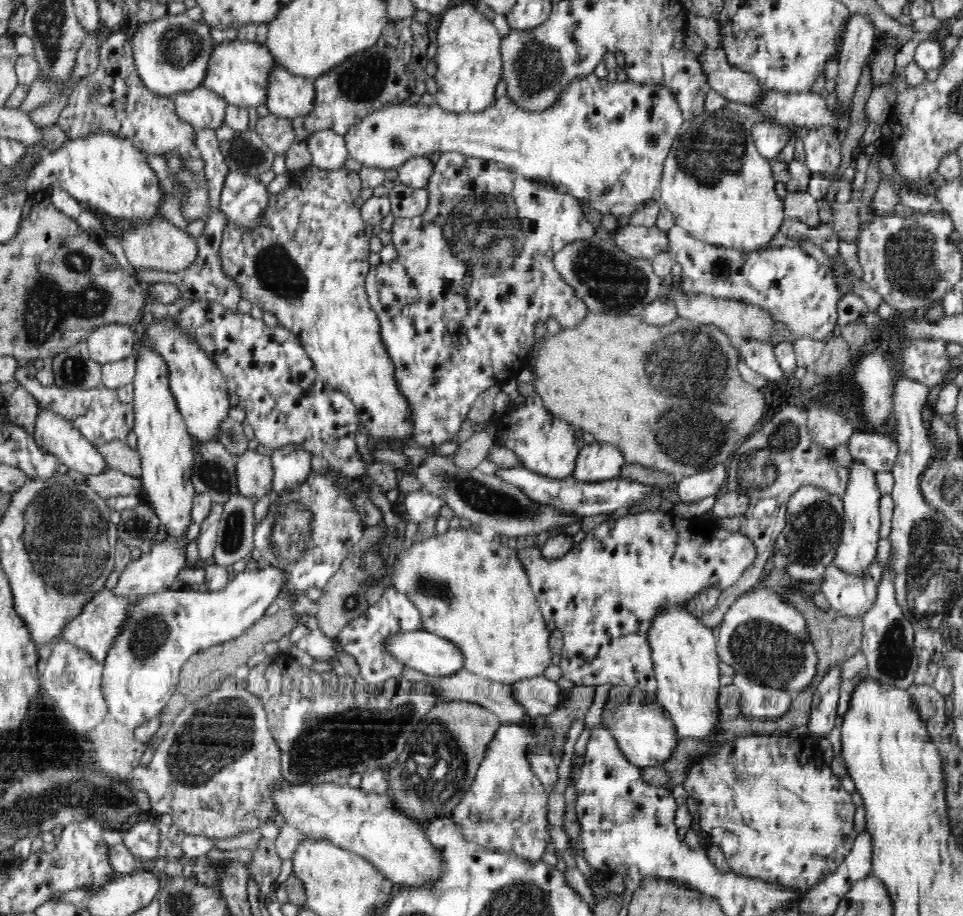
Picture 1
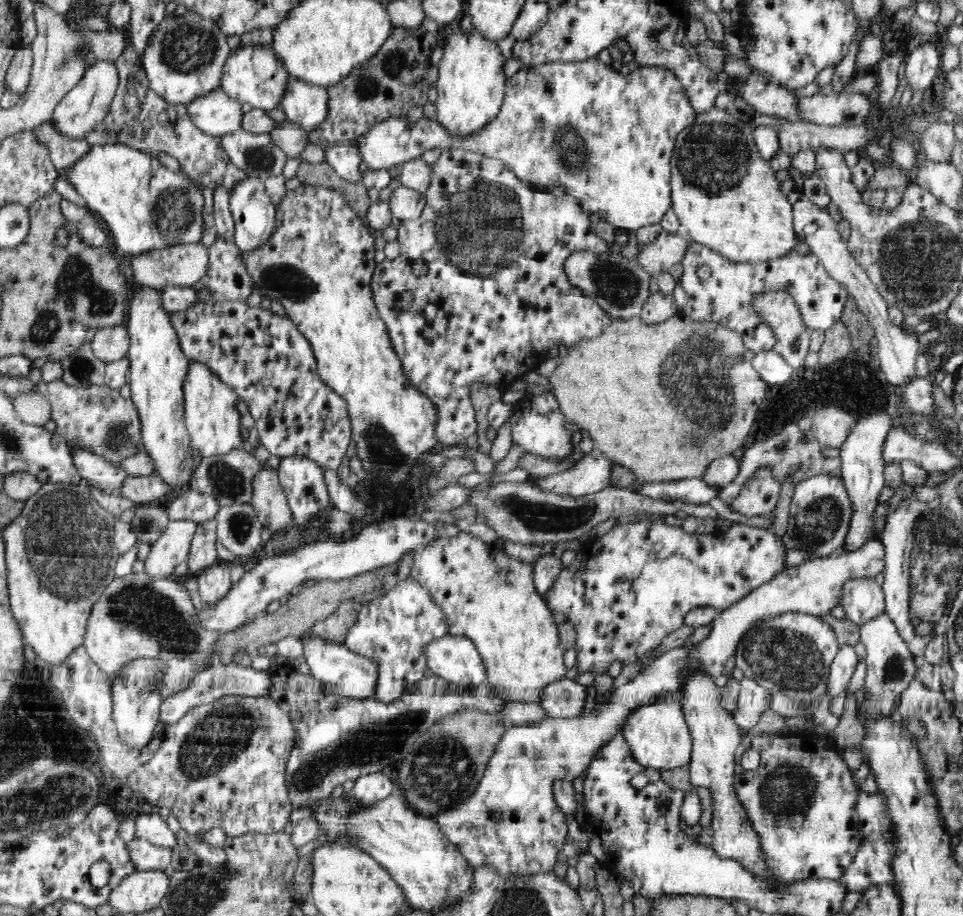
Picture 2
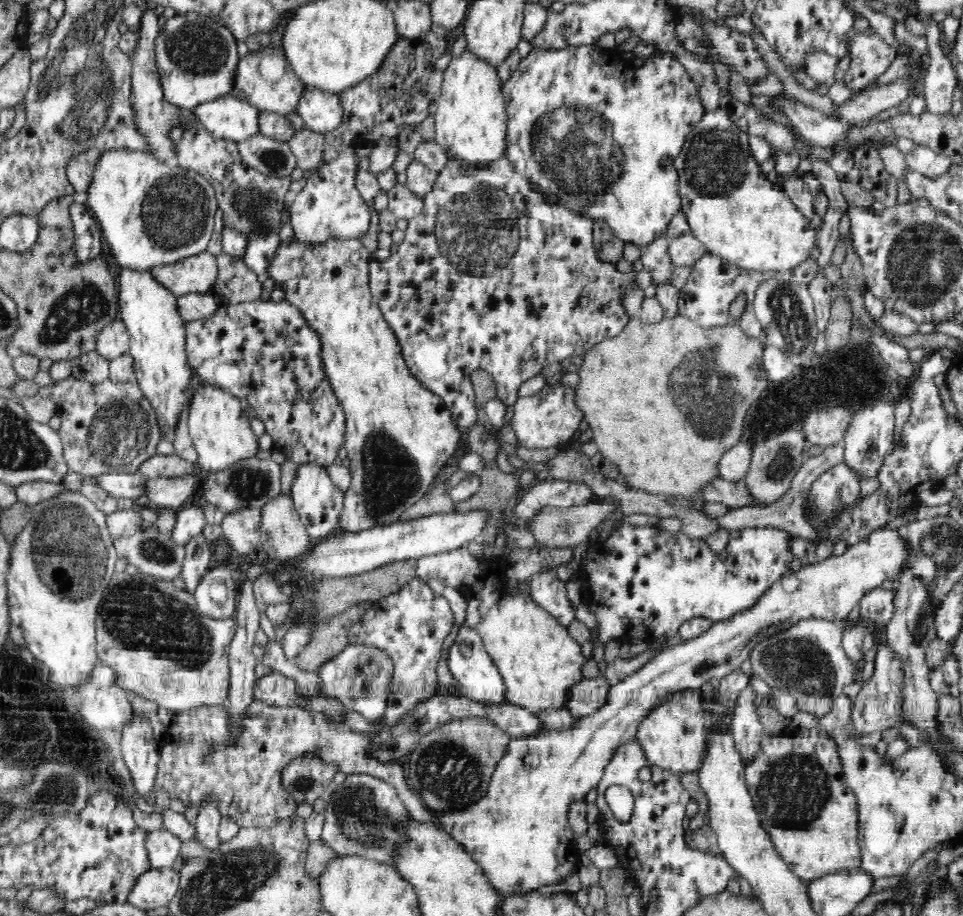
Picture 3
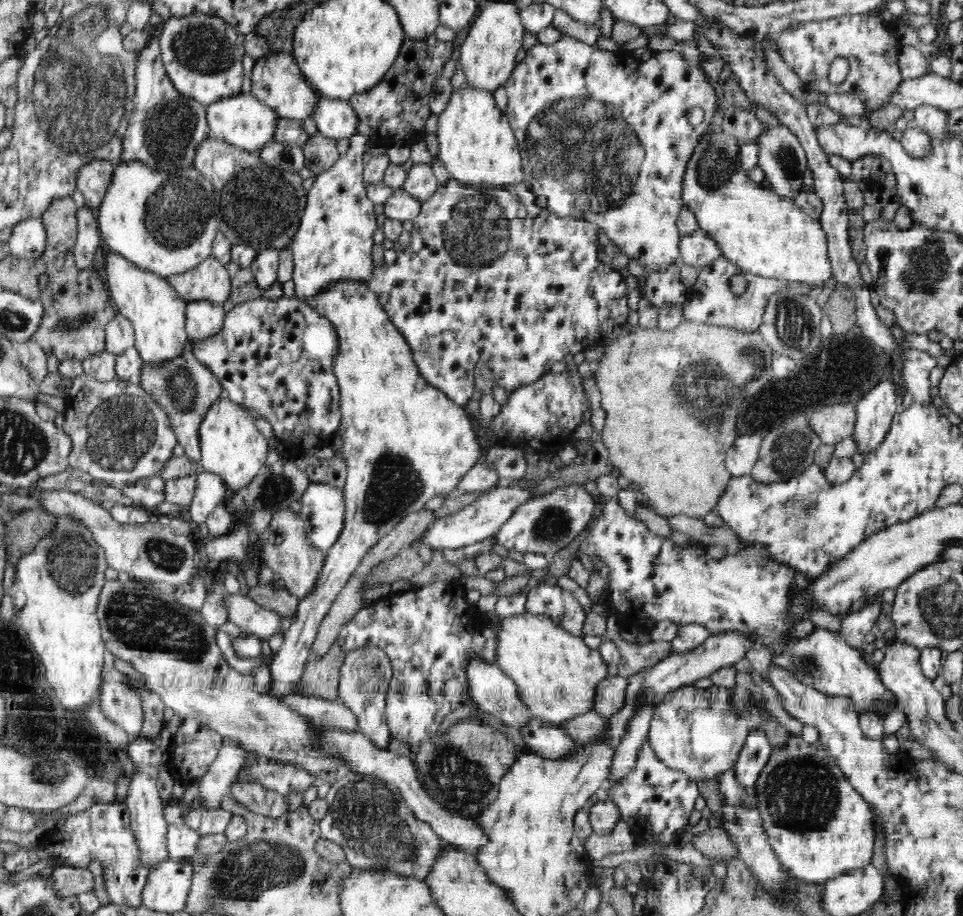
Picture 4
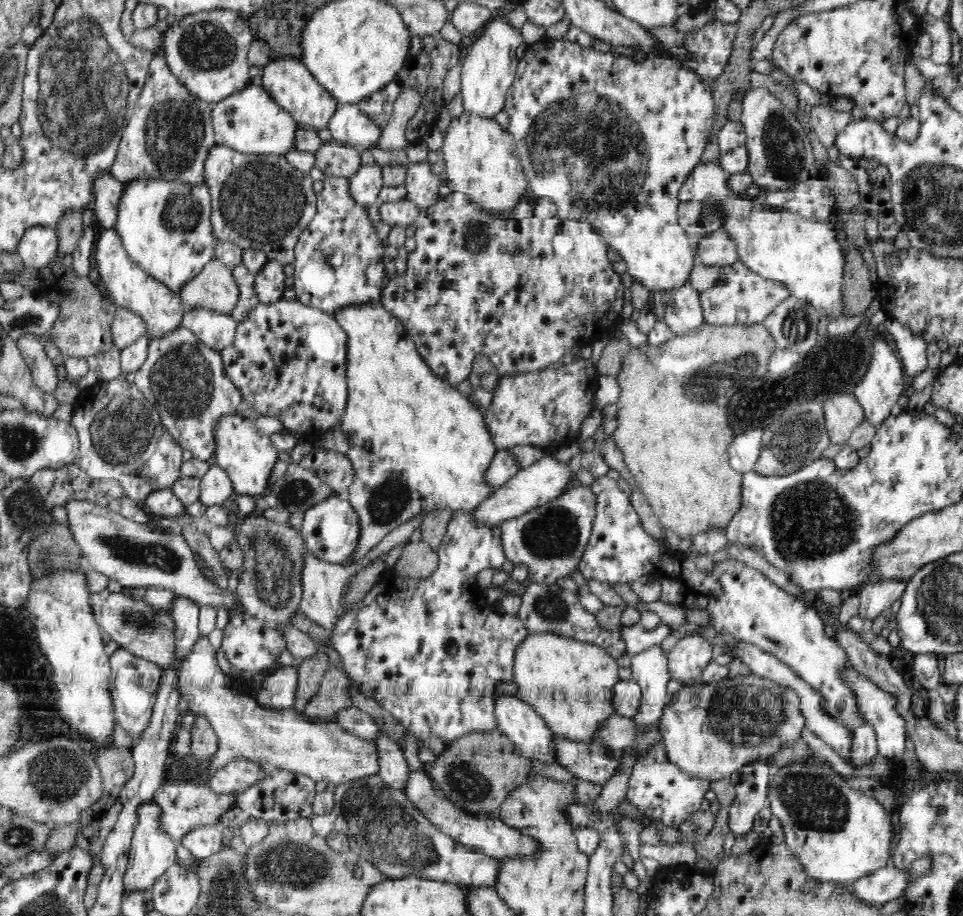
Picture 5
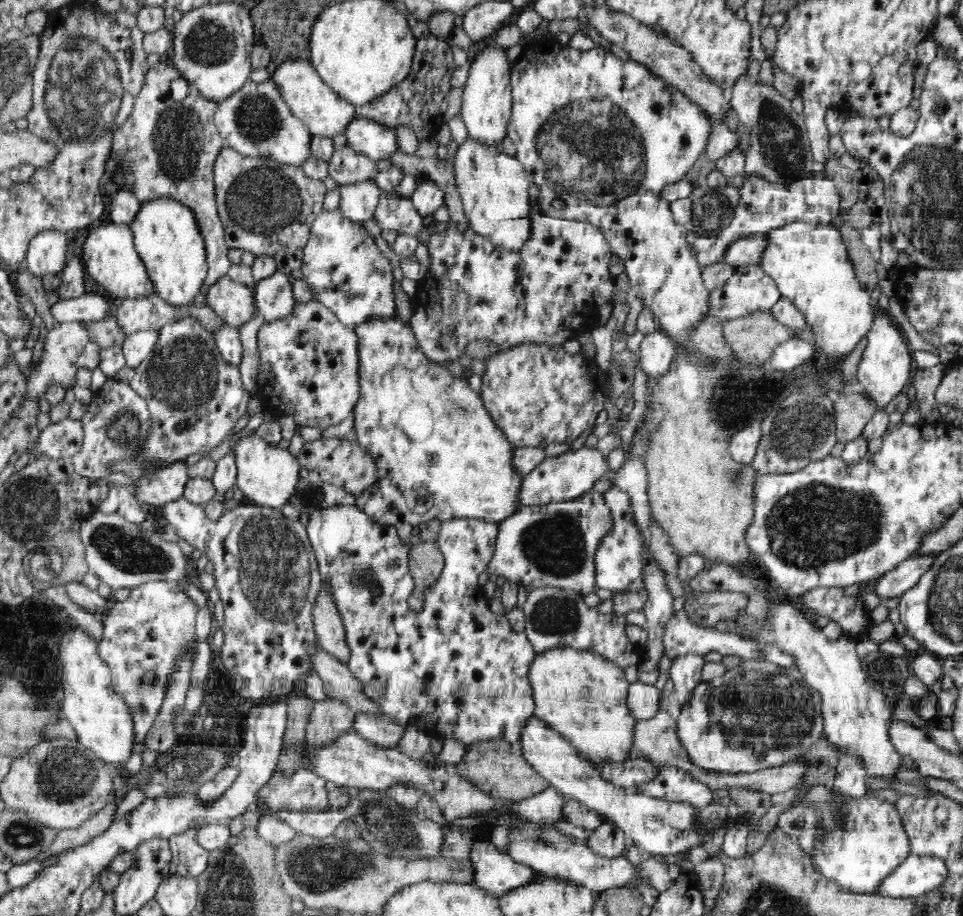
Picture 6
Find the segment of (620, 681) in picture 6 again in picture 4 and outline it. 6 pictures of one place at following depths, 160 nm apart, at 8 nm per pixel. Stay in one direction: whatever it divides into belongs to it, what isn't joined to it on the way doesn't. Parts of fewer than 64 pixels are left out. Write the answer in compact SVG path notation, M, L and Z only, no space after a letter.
M494 612L486 615L499 628L499 660L496 664L516 683L520 699L530 707L533 718L564 729L566 723L594 711L596 688L609 677L608 664L598 649L590 648L583 637L570 634L547 616L534 616L524 612L502 619Z

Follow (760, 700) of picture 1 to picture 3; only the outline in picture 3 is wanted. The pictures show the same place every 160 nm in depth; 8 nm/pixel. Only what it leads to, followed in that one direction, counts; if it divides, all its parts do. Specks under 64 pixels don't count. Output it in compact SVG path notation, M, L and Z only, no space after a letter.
M750 683L739 692L734 702L734 722L730 726L733 745L745 766L750 766L758 758L766 731L753 703L755 692Z

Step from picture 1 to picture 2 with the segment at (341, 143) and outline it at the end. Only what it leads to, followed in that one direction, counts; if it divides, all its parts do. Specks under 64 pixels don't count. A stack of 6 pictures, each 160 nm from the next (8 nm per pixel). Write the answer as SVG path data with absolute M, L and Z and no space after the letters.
M334 146L324 149L325 160L334 170L352 184L362 183L362 153L358 146Z

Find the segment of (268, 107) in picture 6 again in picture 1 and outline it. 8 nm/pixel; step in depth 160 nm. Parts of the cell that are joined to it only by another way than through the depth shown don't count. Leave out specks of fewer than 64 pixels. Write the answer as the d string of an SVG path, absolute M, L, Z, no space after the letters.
M204 86L192 92L184 92L173 97L177 114L197 132L216 131L226 123L229 104L213 90Z

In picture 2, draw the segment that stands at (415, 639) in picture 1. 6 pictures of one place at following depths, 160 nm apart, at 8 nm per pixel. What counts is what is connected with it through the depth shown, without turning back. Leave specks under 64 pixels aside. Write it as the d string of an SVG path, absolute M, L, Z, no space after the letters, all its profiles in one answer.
M448 635L427 647L428 668L444 682L474 690L488 681L486 663L466 635Z

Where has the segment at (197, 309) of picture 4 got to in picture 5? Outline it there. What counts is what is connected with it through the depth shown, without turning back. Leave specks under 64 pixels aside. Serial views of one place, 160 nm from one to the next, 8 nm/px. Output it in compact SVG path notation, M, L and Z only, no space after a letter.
M205 308L186 311L181 322L203 342L203 347L217 351L226 350L236 338L235 321L231 315L212 312Z

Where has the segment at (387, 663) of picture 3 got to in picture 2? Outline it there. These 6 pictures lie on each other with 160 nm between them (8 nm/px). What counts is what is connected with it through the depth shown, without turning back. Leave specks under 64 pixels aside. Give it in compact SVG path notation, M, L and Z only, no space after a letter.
M304 634L303 654L309 664L311 675L325 684L326 688L334 694L354 700L366 700L375 698L378 690L378 660L352 652L345 644L330 644L319 638Z

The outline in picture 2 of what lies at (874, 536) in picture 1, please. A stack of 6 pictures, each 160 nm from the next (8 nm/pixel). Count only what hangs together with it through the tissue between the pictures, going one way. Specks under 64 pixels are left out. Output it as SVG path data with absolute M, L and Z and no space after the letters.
M888 410L872 413L856 421L847 437L843 440L840 450L841 476L846 484L852 507L854 507L853 520L849 534L844 540L845 550L858 548L866 539L870 539L874 531L874 508L879 504L882 488L885 486L885 458L884 442L892 430L892 416Z

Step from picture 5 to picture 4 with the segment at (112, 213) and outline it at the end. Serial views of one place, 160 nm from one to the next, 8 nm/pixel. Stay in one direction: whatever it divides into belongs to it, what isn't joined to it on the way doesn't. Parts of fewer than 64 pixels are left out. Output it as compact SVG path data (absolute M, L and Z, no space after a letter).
M94 160L80 168L76 178L77 189L82 192L85 204L97 214L102 206L104 194L108 192L114 178L114 164L108 161Z

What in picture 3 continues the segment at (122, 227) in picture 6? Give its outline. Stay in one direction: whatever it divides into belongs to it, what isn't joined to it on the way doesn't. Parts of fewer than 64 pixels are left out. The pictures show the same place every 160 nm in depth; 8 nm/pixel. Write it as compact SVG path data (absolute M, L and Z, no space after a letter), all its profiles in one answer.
M120 266L117 273L119 318L129 332L129 351L134 359L136 380L156 409L164 436L172 439L171 430L185 401L183 390L192 374L186 354L186 321L178 312L178 297L160 284L150 271L135 271Z

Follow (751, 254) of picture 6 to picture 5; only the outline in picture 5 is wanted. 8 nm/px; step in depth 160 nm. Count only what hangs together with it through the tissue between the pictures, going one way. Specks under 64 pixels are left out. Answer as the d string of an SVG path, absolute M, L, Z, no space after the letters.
M724 226L702 238L694 252L697 262L704 266L726 267L741 261L738 241L732 239L730 231Z

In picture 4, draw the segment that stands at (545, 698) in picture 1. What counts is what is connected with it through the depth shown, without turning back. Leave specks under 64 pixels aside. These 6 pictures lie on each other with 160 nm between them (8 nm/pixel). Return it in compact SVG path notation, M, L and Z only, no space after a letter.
M620 674L608 677L596 688L594 711L610 717L618 714L626 706L630 679Z

